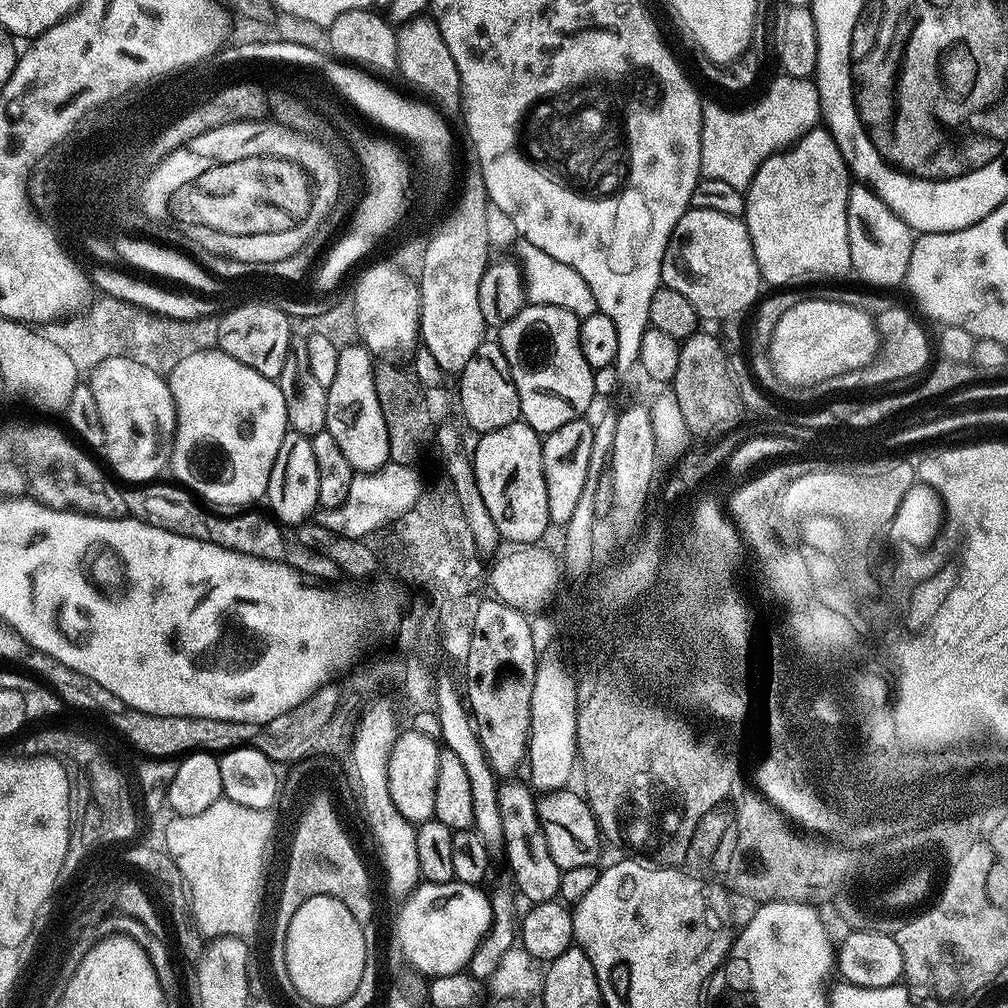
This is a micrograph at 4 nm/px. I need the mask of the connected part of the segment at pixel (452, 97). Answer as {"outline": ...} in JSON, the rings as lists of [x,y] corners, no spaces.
{"outline":[[[421,14],[413,20],[399,25],[396,34],[396,63],[401,72],[416,88],[422,88],[443,111],[458,110],[458,96],[461,93],[461,78],[458,68],[454,65],[450,48],[442,37],[441,30],[435,19]]]}

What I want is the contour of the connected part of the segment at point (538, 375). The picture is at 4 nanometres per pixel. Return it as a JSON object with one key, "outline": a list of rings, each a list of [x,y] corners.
{"outline":[[[529,303],[499,325],[498,343],[502,354],[506,354],[512,381],[518,390],[523,423],[538,433],[547,434],[558,430],[558,426],[566,426],[566,422],[581,419],[587,408],[597,399],[598,395],[594,390],[594,370],[586,362],[580,345],[580,321],[580,317],[570,310],[554,305]]]}

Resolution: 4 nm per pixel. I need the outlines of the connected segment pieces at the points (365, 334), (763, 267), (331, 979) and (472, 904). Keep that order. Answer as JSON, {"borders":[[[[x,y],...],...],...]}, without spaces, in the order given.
{"borders":[[[[376,262],[369,263],[368,269],[357,278],[356,292],[353,291],[351,297],[355,304],[358,340],[369,352],[377,357],[396,356],[399,352],[411,353],[417,347],[421,339],[420,303],[416,301],[416,288],[412,288],[400,272],[380,268]]],[[[823,126],[811,128],[804,137],[764,162],[746,189],[746,223],[765,285],[792,288],[795,284],[824,284],[852,272],[848,237],[848,190],[850,173],[834,138]]],[[[312,897],[302,903],[290,924],[293,928],[287,932],[288,968],[292,968],[290,974],[296,979],[296,988],[300,993],[304,992],[302,998],[317,1002],[344,1000],[344,995],[352,992],[354,978],[358,976],[360,968],[364,966],[364,945],[356,938],[353,914],[344,912],[339,904],[329,902],[327,898]]],[[[455,878],[445,884],[421,882],[403,903],[398,920],[400,947],[403,957],[410,960],[421,976],[445,976],[463,972],[471,965],[472,955],[487,936],[494,919],[489,893],[484,890],[474,884],[461,884]]]]}

